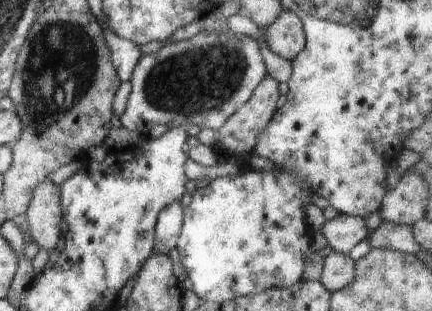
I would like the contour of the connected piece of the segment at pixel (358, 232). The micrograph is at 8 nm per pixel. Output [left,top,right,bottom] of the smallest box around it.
[321,214,368,255]

